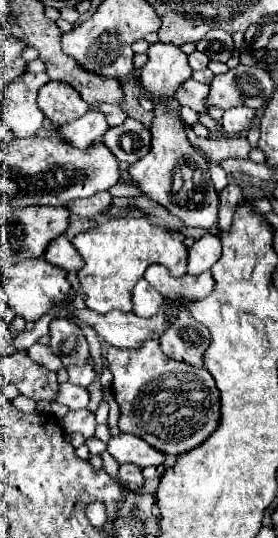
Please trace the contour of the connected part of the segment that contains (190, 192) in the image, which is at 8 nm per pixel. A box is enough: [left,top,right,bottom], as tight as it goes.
[130,42,218,230]

